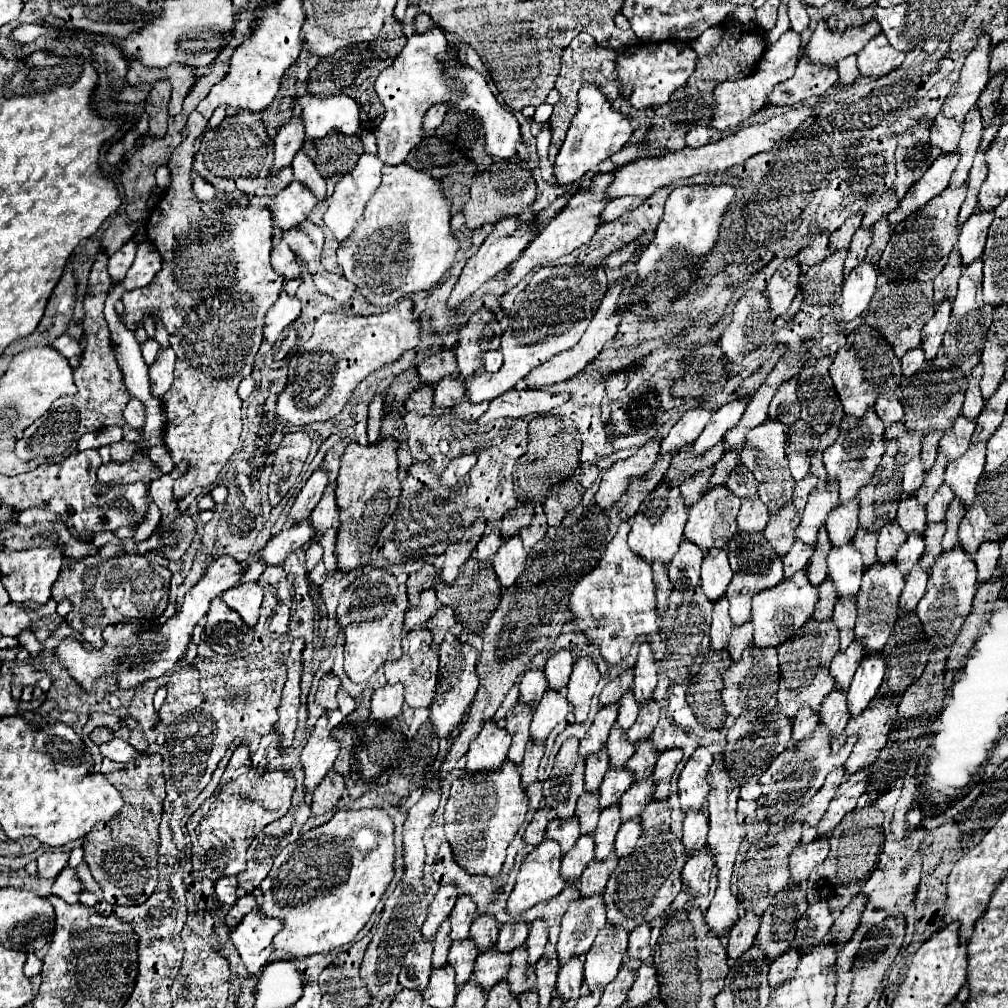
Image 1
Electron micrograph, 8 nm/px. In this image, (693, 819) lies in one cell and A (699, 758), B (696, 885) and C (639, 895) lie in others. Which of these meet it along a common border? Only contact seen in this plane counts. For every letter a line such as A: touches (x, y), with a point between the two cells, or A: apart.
A: touches (695, 809)
B: touches (698, 849)
C: touches (685, 847)

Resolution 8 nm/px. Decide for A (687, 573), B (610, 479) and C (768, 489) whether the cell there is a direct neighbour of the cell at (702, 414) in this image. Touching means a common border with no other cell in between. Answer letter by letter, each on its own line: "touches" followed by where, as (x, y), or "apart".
A: apart
B: touches (659, 447)
C: apart

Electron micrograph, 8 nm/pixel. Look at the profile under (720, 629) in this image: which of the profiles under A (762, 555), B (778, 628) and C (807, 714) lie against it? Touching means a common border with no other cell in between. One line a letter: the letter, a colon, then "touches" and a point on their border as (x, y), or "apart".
A: touches (728, 610)
B: apart
C: apart

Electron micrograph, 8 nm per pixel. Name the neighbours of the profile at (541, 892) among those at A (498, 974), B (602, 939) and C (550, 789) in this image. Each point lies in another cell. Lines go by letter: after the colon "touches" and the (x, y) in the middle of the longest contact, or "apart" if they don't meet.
A: apart
B: apart
C: apart

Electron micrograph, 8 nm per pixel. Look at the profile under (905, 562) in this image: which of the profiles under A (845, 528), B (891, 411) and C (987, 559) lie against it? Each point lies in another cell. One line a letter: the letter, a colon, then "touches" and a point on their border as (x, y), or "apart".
A: apart
B: apart
C: apart

